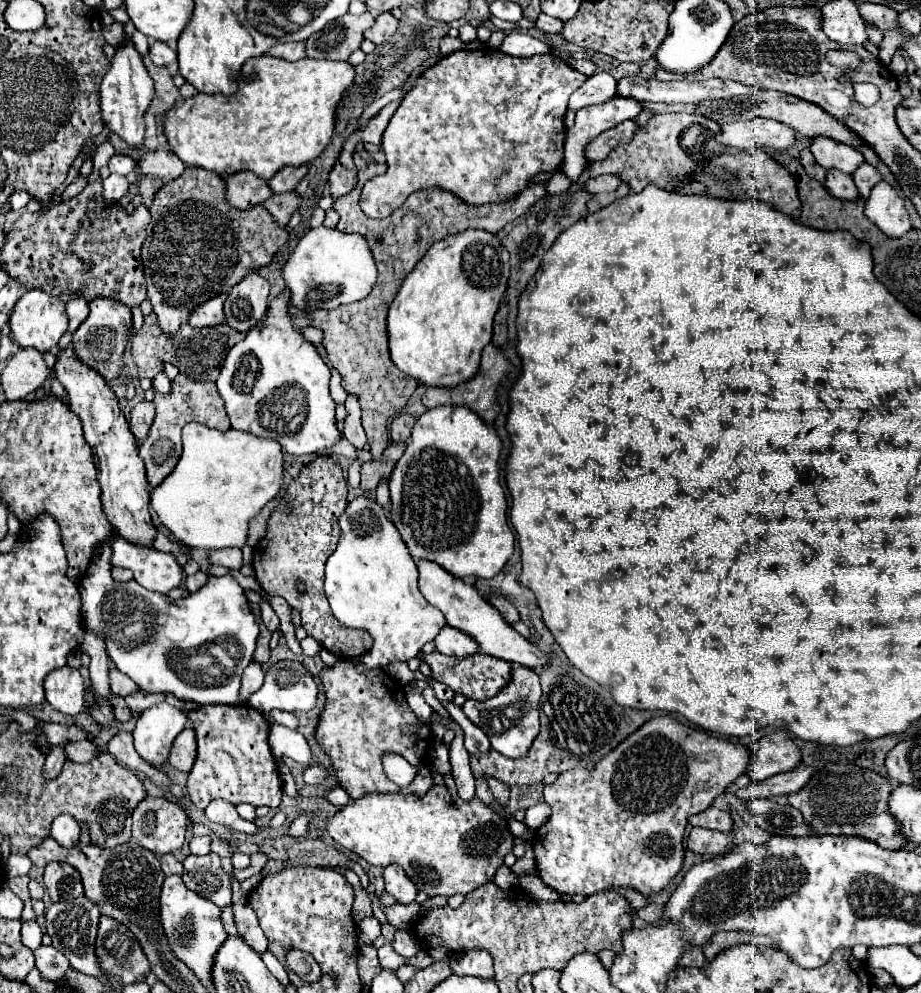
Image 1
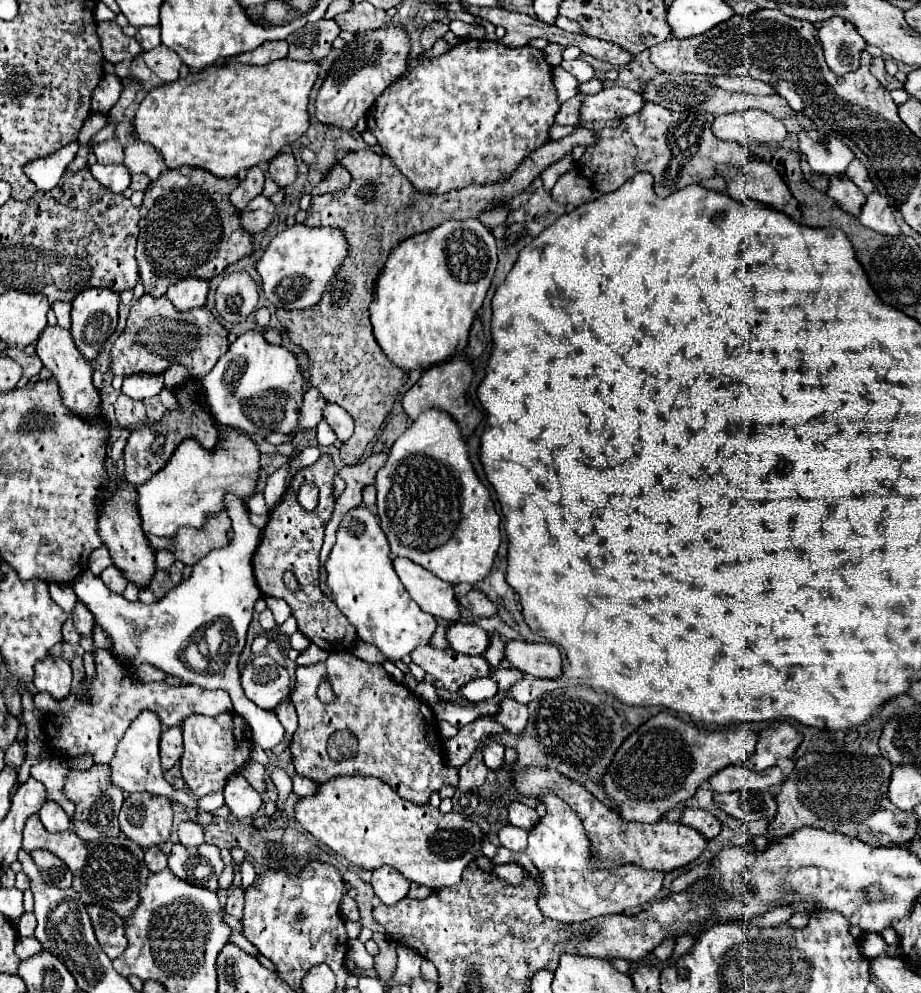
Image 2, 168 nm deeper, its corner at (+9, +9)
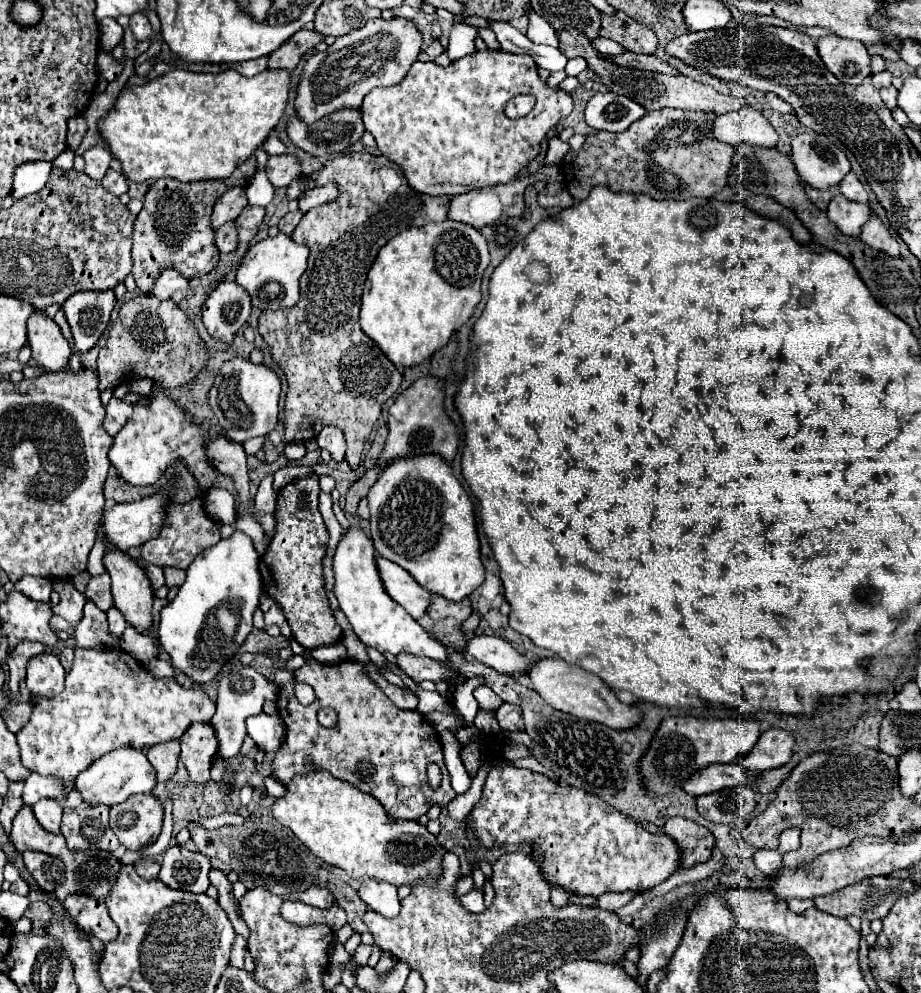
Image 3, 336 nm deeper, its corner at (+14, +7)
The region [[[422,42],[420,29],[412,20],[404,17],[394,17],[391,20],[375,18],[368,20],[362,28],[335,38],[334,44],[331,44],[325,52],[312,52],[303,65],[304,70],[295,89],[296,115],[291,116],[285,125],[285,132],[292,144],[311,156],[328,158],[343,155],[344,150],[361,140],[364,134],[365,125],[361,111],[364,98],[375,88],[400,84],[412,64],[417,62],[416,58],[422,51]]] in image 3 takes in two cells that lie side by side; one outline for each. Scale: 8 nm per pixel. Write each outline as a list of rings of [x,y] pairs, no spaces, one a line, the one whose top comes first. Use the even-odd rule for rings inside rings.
[[[394,17],[391,20],[375,18],[350,34],[335,38],[334,44],[325,52],[312,52],[303,65],[302,76],[296,86],[294,106],[298,119],[306,124],[313,124],[331,112],[340,108],[361,109],[364,98],[371,90],[380,87],[395,86],[404,80],[412,64],[417,62],[423,46],[422,34],[417,24],[404,17]]]
[[[340,108],[340,110],[331,112],[330,115],[324,116],[324,118],[313,124],[302,122],[297,115],[291,116],[285,126],[285,132],[292,144],[302,149],[303,153],[322,158],[343,155],[348,146],[352,146],[358,140],[361,140],[360,138],[362,138],[365,131],[361,109],[352,108]]]

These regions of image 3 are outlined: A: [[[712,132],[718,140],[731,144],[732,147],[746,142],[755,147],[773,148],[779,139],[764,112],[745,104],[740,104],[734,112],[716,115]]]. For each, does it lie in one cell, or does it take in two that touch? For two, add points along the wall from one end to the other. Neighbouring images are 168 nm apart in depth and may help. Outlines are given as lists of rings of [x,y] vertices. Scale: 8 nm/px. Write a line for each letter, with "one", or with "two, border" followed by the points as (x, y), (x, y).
A: one

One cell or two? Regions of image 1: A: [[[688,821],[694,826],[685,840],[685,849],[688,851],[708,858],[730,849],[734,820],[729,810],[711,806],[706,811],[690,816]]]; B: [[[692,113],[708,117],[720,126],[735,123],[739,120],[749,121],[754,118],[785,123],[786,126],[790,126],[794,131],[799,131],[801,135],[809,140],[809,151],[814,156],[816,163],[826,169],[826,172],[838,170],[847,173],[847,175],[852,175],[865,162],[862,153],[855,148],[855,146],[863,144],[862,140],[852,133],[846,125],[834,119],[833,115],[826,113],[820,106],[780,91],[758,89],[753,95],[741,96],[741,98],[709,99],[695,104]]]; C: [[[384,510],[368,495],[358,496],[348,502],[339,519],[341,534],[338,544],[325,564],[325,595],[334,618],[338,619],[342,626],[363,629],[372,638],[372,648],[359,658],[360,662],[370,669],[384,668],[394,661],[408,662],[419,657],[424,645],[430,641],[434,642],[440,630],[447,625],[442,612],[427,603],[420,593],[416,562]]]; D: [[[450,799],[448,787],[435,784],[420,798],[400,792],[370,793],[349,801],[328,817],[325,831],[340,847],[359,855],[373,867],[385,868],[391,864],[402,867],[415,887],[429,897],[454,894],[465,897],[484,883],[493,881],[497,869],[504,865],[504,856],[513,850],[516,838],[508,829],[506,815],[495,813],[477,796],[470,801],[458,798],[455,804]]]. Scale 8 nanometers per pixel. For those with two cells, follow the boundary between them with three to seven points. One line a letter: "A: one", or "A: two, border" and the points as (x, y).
A: two, border (694, 827), (712, 828), (730, 833)
B: two, border (809, 140), (814, 136), (822, 135), (854, 146)
C: one
D: one

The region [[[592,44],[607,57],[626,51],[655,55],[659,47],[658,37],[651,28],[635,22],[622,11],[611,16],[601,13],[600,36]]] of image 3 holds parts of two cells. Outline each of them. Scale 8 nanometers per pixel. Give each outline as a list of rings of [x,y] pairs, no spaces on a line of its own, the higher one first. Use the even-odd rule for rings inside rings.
[[[622,11],[609,16],[601,13],[600,36],[618,42],[626,51],[655,55],[658,37],[651,28],[635,22]]]
[[[602,36],[592,40],[592,44],[594,45],[594,48],[598,50],[598,52],[603,53],[603,55],[607,55],[607,57],[626,52],[623,46],[618,44],[618,42],[603,38]]]

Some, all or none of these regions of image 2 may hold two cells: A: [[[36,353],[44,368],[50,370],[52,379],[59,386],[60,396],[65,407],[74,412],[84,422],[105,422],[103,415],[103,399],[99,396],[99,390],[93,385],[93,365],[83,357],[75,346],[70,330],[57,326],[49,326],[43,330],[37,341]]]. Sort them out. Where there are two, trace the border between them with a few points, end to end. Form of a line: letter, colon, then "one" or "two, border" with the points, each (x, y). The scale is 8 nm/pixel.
A: one

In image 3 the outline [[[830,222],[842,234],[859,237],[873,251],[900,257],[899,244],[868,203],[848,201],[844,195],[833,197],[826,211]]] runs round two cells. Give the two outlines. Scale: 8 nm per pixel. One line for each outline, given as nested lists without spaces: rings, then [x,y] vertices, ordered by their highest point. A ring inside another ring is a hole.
[[[838,195],[829,202],[826,215],[842,234],[856,238],[873,212],[868,203],[848,201],[844,195]]]
[[[873,212],[868,222],[864,224],[859,240],[873,251],[883,252],[884,255],[900,257],[899,244],[891,235],[889,227],[885,226],[877,214]]]

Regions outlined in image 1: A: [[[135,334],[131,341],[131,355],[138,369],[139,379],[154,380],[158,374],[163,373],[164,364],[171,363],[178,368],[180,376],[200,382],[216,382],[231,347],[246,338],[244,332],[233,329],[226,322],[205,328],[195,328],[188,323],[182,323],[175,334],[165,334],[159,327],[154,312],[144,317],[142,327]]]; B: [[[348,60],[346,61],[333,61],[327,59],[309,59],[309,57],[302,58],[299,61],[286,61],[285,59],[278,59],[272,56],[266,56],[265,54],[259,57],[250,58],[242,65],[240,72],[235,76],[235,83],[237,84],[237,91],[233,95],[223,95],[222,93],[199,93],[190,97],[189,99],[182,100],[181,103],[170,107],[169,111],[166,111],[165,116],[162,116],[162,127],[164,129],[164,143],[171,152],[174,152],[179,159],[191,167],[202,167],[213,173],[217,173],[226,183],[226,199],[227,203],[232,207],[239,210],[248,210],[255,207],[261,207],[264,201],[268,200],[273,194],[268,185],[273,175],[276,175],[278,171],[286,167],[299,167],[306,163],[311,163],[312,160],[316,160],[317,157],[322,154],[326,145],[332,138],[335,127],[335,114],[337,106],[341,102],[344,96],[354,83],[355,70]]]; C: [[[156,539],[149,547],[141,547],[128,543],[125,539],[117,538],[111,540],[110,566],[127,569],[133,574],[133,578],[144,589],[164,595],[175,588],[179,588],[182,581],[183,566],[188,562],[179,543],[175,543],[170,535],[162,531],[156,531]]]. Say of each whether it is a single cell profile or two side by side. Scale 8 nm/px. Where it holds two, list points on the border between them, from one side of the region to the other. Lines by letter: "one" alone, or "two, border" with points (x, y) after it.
A: one
B: two, border (225, 180), (231, 174), (247, 169), (258, 174), (266, 182)
C: two, border (152, 546), (163, 552), (169, 552), (182, 567)

